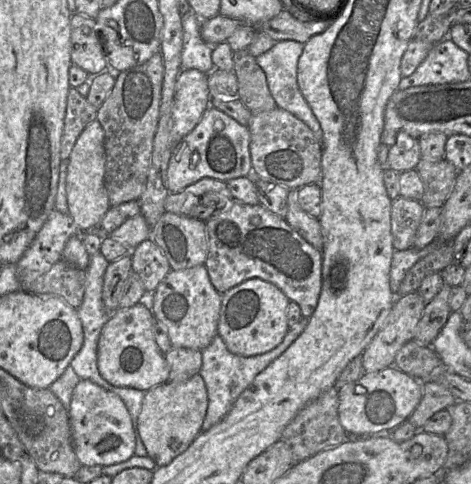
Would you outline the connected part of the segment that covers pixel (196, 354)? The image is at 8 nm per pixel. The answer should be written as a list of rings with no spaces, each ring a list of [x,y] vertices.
[[[171,347],[165,354],[169,367],[167,382],[183,382],[199,373],[202,366],[202,350]]]

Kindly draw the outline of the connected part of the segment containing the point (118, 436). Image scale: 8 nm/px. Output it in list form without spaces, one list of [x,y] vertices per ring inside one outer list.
[[[80,379],[73,391],[68,415],[73,449],[82,466],[110,466],[134,455],[136,440],[132,420],[125,404],[115,393]]]

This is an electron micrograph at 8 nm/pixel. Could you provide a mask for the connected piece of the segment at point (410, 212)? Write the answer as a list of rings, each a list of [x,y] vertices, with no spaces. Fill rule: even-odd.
[[[399,196],[392,202],[391,232],[395,250],[413,246],[418,227],[425,213],[421,201]]]

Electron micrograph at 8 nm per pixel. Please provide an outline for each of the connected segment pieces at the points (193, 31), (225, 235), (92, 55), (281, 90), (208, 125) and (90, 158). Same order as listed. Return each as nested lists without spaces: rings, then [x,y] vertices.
[[[195,14],[182,16],[184,37],[181,66],[182,70],[196,69],[210,74],[215,69],[211,59],[213,46],[202,39],[201,21]]]
[[[233,199],[227,207],[223,208],[220,211],[216,211],[205,222],[208,237],[208,256],[204,264],[208,271],[208,275],[212,285],[220,294],[224,294],[229,289],[241,284],[242,282],[248,279],[260,278],[262,280],[271,282],[272,284],[277,286],[289,300],[296,302],[301,308],[301,313],[303,317],[309,318],[313,314],[317,306],[322,287],[322,252],[319,249],[315,248],[308,241],[306,241],[297,231],[295,231],[289,225],[289,223],[283,217],[279,216],[278,214],[275,214],[274,212],[265,208],[261,204],[249,205]]]
[[[79,13],[71,17],[71,61],[94,75],[106,73],[109,64],[95,19]]]
[[[294,40],[277,41],[271,49],[255,59],[256,63],[262,68],[266,75],[268,88],[277,107],[292,113],[298,119],[302,120],[321,142],[323,132],[320,123],[303,97],[297,82],[298,60],[303,52],[304,45],[305,44]]]
[[[210,106],[197,126],[174,148],[168,166],[167,187],[177,193],[203,178],[214,178],[228,182],[231,179],[254,176],[250,157],[249,128]]]
[[[98,120],[90,123],[78,137],[68,159],[66,192],[69,215],[81,231],[95,231],[110,209],[105,184],[105,133]]]

